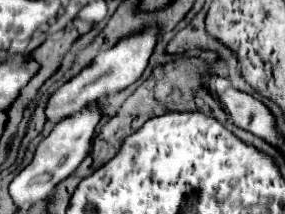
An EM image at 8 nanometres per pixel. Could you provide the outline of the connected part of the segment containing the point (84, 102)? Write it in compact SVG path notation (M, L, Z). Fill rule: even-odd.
M149 26L145 32L139 32L135 36L125 38L119 44L115 44L111 50L103 52L101 56L97 56L75 78L71 78L69 82L65 82L61 88L57 88L51 94L51 98L45 104L45 116L47 116L47 120L49 122L61 122L61 120L65 120L65 118L81 112L83 108L87 108L91 102L97 102L103 96L117 94L117 92L125 90L127 86L131 86L135 80L141 78L143 70L147 68L147 60L153 54L155 44L157 44L157 28Z

